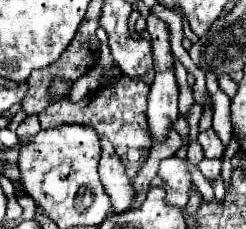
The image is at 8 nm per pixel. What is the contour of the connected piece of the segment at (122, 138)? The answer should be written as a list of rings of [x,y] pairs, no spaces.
[[[122,74],[118,80],[110,80],[110,82],[102,84],[100,88],[92,90],[90,94],[86,94],[80,102],[62,98],[60,102],[50,104],[44,112],[38,114],[38,118],[40,118],[42,130],[54,128],[58,124],[72,124],[72,122],[92,126],[96,132],[108,136],[108,140],[116,148],[116,154],[120,156],[120,160],[126,168],[126,174],[130,178],[134,178],[138,168],[144,164],[144,160],[150,152],[150,146],[152,146],[152,138],[150,138],[150,130],[148,130],[148,116],[146,116],[148,88],[150,86],[144,80],[128,78]]]

